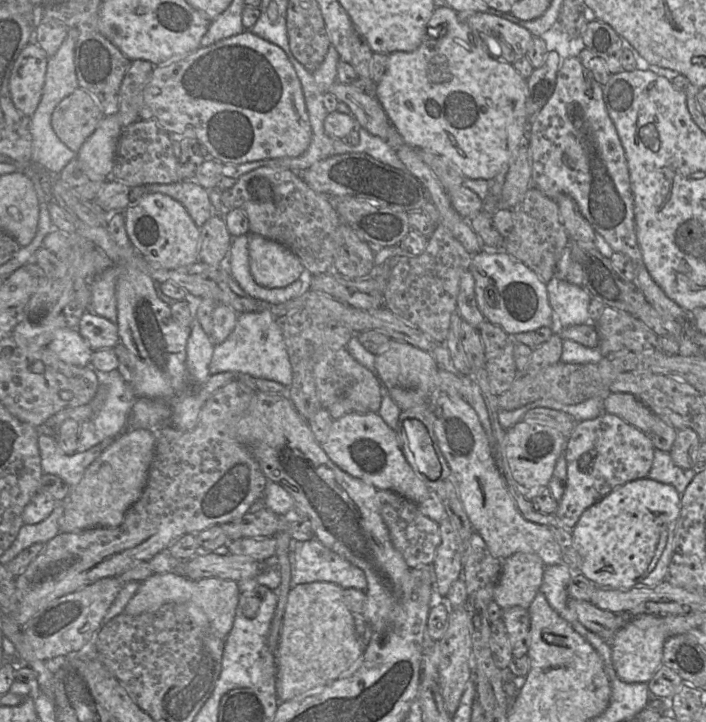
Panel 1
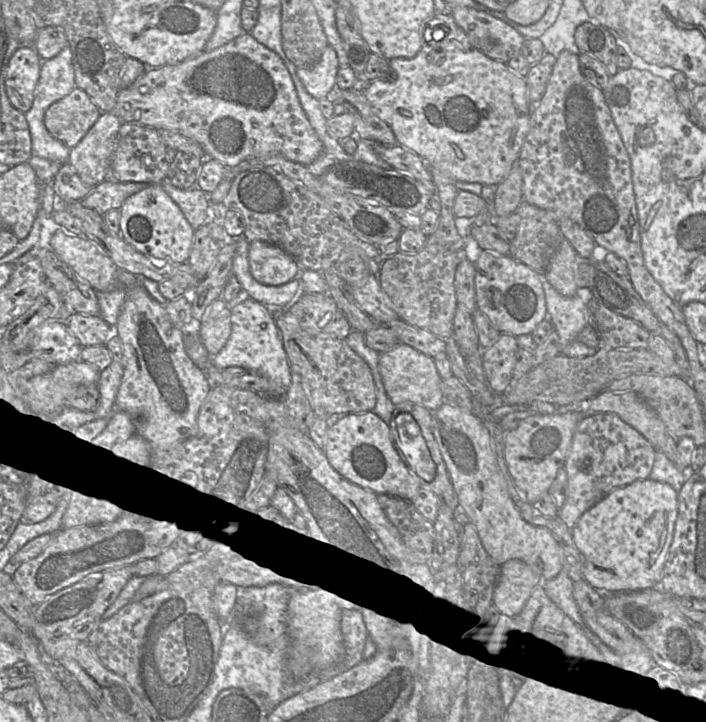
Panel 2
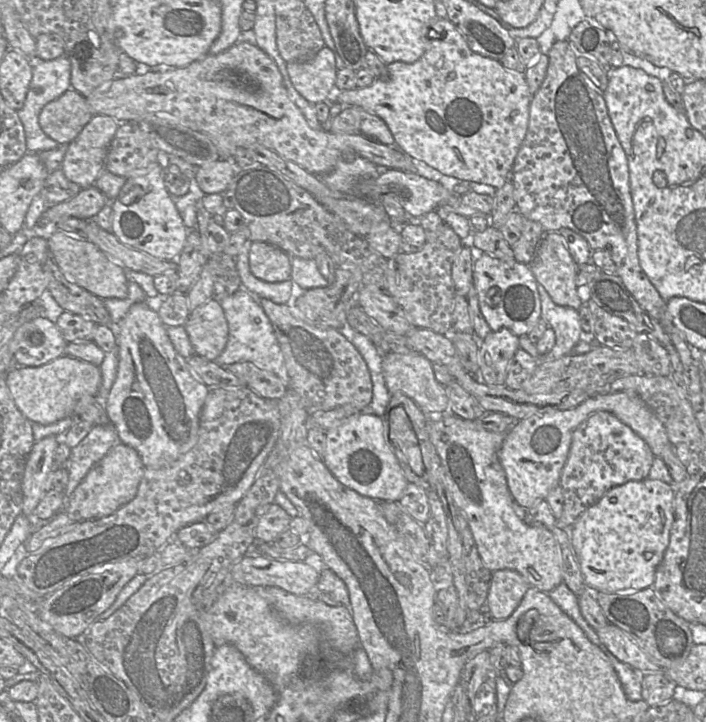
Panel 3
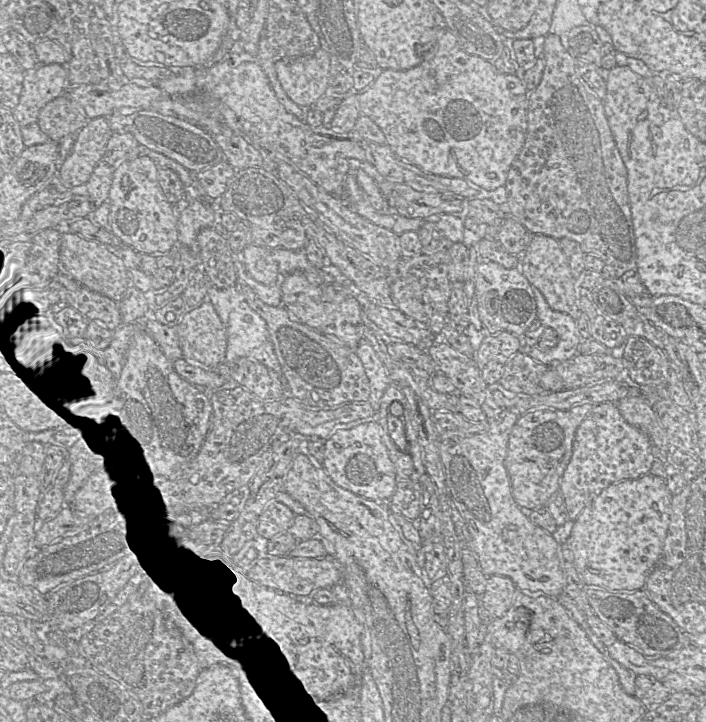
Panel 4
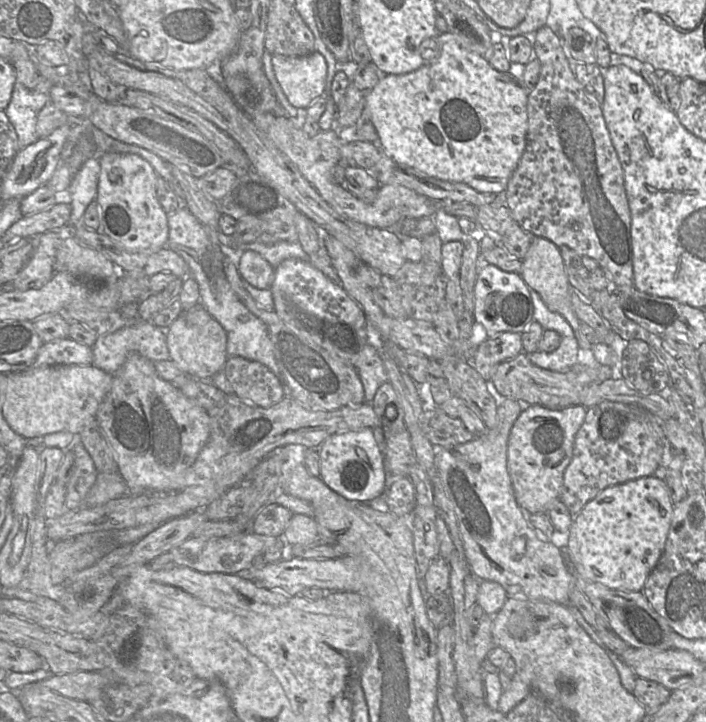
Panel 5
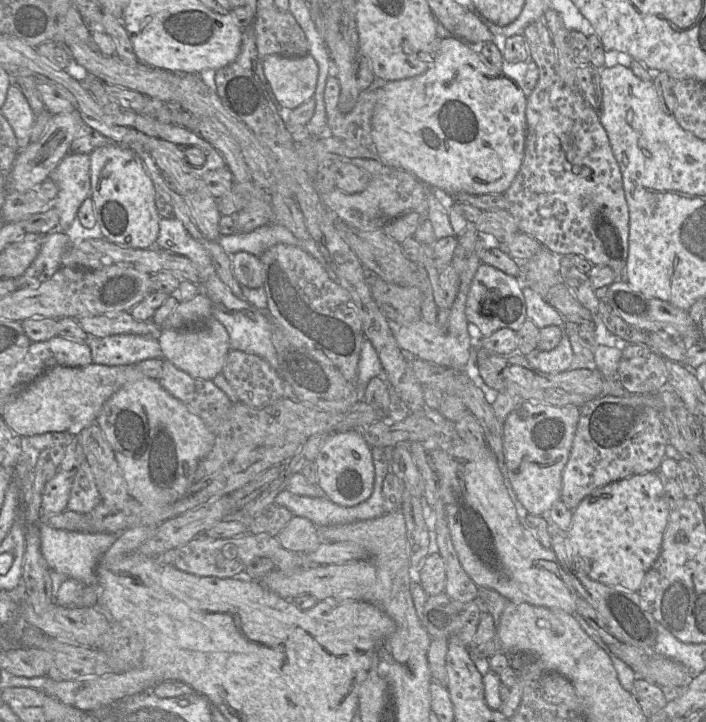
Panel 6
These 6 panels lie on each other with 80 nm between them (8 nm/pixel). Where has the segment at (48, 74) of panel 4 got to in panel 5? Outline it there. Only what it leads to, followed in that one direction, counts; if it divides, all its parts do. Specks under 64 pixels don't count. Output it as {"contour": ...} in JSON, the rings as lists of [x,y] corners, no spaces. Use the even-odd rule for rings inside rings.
{"contour":[[[40,75],[33,89],[15,82],[11,100],[4,111],[16,131],[20,149],[39,139],[36,131],[37,115],[50,102],[50,89],[53,85]]]}

